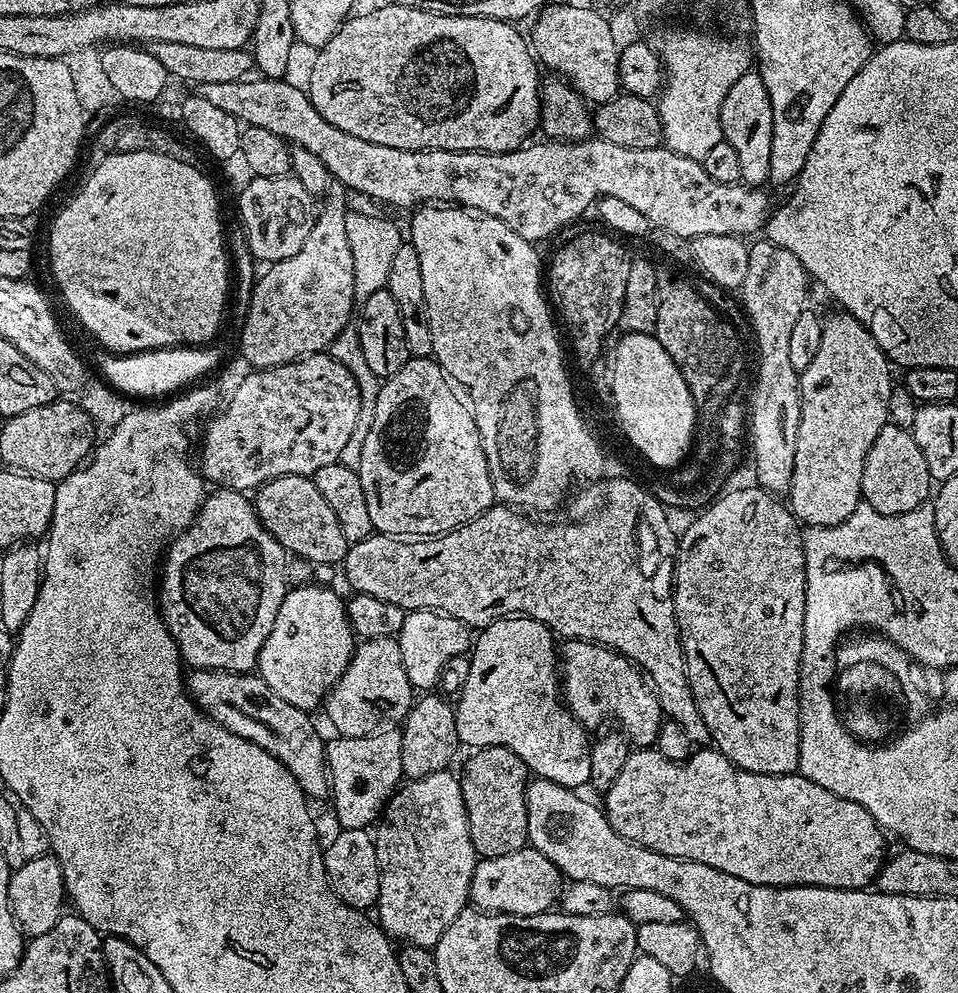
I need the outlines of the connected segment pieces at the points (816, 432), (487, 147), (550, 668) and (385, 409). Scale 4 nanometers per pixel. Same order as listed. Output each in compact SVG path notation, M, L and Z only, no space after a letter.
M836 310L829 320L823 321L822 340L814 362L799 373L800 378L800 425L794 446L794 470L790 489L790 507L801 525L829 528L840 524L860 503L862 497L862 466L874 438L889 423L888 403L890 390L894 387L890 361L874 338L849 312Z
M388 2L381 8L376 8L373 12L368 12L365 16L353 14L344 21L344 25L336 31L334 38L330 38L330 42L326 42L323 48L315 53L316 61L312 64L312 69L308 72L308 84L306 83L306 91L308 99L312 101L312 105L318 110L318 114L322 118L326 118L326 122L330 122L330 126L338 126L338 130L342 130L346 134L354 134L354 138L362 138L366 142L374 142L378 146L390 146L398 150L430 150L431 148L441 148L442 150L454 150L455 152L515 152L529 139L531 134L542 120L542 79L540 80L541 69L538 67L538 61L530 47L529 41L520 37L520 32L515 23L506 20L495 20L489 16L443 16L437 12L427 12L426 10L418 10L410 6L398 6L395 2Z
M505 616L503 620L495 620L493 624L486 625L479 635L475 637L474 647L471 649L468 662L468 677L464 683L463 690L460 691L460 695L454 704L456 729L458 730L458 738L461 745L467 746L469 744L469 749L475 750L481 746L501 744L503 748L514 750L514 754L518 754L518 758L522 758L522 762L527 766L529 773L533 777L549 780L563 788L580 790L583 789L583 784L587 785L590 781L590 754L592 753L592 746L589 733L584 725L576 721L575 716L568 711L562 699L562 684L558 679L558 644L555 644L552 639L554 639L552 629L547 628L542 622L531 620L529 616Z
M427 356L409 358L402 366L402 370L398 370L381 383L378 402L374 406L374 422L370 422L370 434L366 434L366 446L362 446L362 458L358 469L362 491L366 494L366 507L370 509L370 522L377 533L397 538L442 536L445 532L453 532L455 528L469 524L474 518L483 514L487 508L493 507L496 495L494 486L490 482L490 470L486 462L486 454L482 450L478 426L472 417L471 407L463 399L460 401L456 397L455 391L457 392L457 389L454 387L453 381L445 376L443 368L436 363L435 359Z

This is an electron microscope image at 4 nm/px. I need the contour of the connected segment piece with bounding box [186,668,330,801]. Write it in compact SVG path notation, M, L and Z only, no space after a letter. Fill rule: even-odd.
M198 668L187 673L186 687L192 701L209 720L238 734L238 738L246 738L262 746L266 754L276 758L294 776L305 797L315 801L329 795L326 740L316 733L311 720L313 717L278 698L278 694L266 686L262 677L258 674L215 672L209 668Z

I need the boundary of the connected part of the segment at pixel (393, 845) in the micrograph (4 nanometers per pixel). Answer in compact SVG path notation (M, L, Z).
M435 772L401 783L374 828L380 871L374 912L380 927L404 946L435 949L446 934L446 926L469 903L468 890L478 857L474 842L470 842L460 782L450 773Z

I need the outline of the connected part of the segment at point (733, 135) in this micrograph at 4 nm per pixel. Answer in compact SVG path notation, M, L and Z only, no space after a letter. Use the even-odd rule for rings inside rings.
M749 70L730 86L730 94L722 102L720 115L722 139L730 142L738 153L742 181L749 186L764 186L769 183L770 138L774 138L774 114L770 106L770 94L762 82L759 71Z

